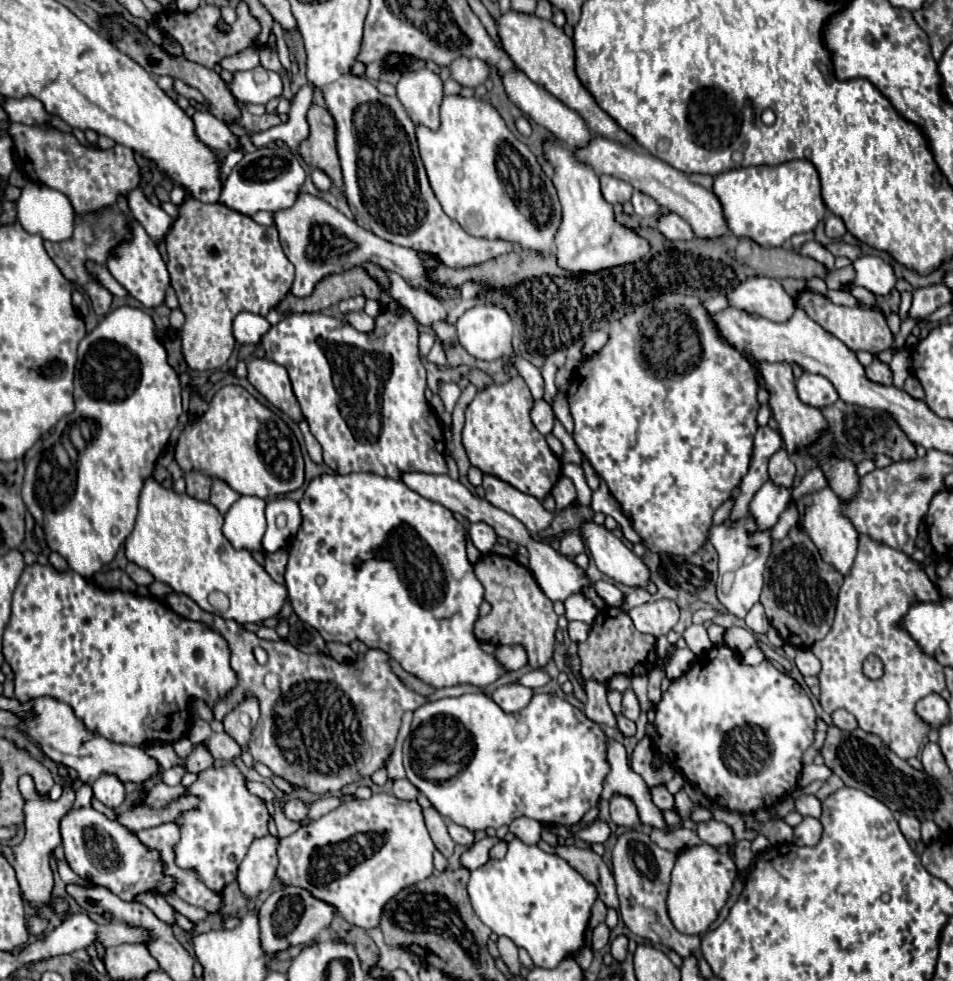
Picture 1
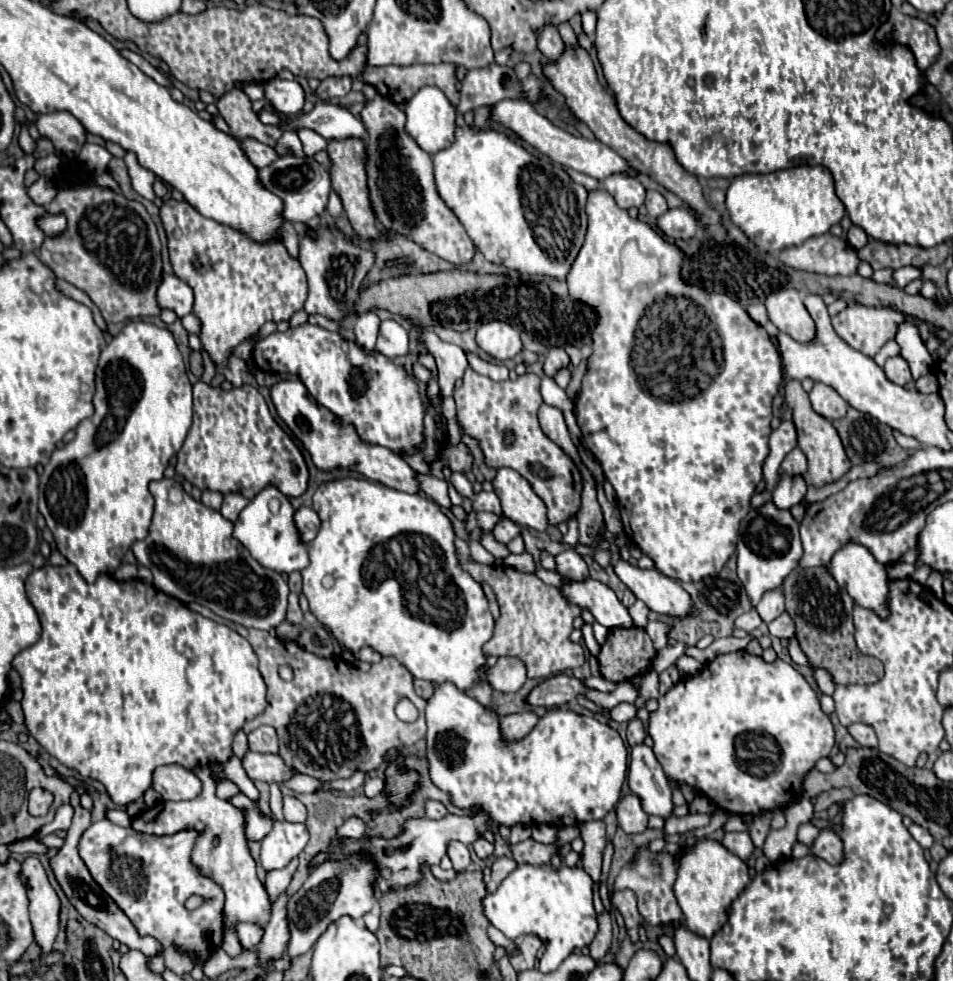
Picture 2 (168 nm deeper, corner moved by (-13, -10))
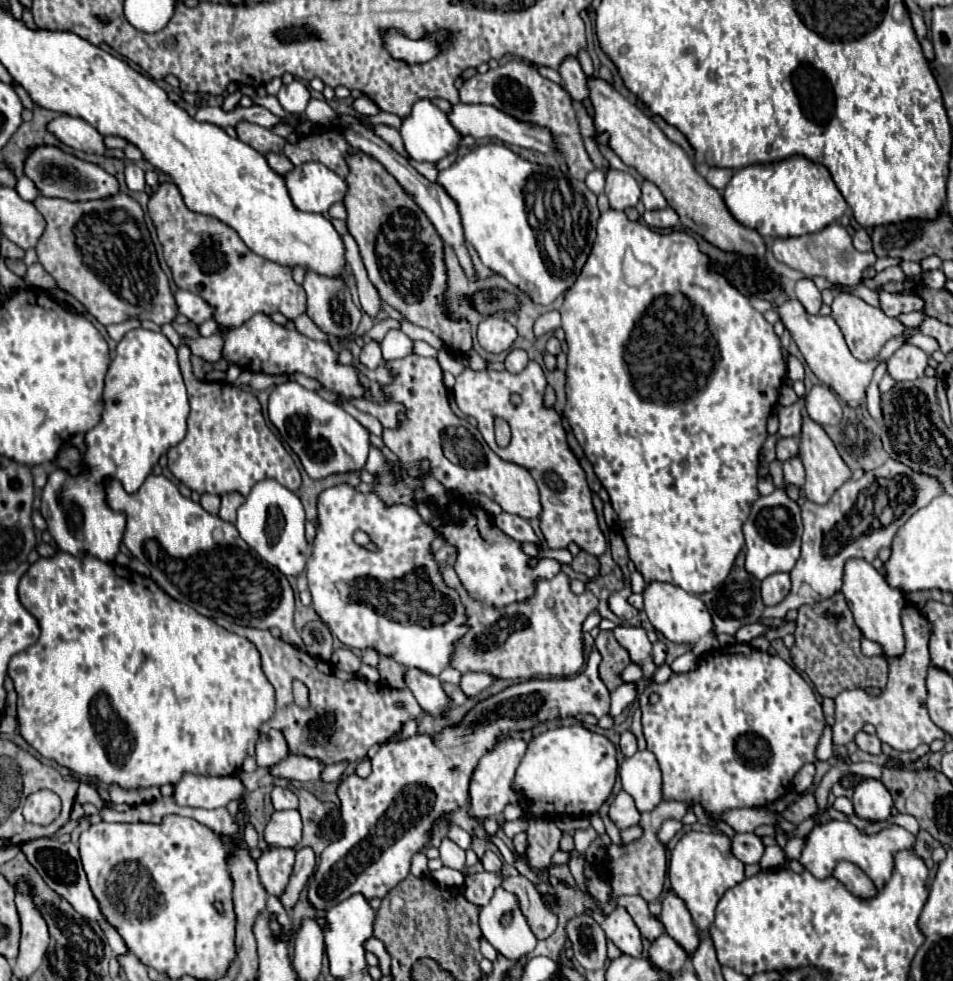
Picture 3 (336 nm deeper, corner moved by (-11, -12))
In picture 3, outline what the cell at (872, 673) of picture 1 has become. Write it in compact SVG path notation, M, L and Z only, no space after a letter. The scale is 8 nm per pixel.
M838 592L836 596L800 606L798 608L798 628L794 632L796 642L790 648L790 656L796 668L800 668L816 686L822 698L836 698L848 688L884 688L888 680L888 664L882 656L864 656L860 652L862 632L856 628L852 612Z

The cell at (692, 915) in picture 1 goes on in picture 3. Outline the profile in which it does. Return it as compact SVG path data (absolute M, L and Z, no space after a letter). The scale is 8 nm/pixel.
M690 830L670 852L668 878L672 882L672 890L676 890L676 894L686 902L694 924L700 930L708 930L720 896L732 888L732 884L744 880L744 864L732 854L732 840L726 834Z

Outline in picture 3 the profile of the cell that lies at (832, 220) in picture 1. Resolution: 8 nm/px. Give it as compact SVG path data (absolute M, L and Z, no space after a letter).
M860 228L854 234L854 248L860 250L860 252L870 252L872 250L872 238L868 236L868 232L864 228Z

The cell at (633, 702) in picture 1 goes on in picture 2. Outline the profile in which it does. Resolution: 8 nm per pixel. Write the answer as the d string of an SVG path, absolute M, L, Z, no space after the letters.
M632 718L628 722L628 742L634 746L638 742L642 742L646 736L646 730L644 730L644 722L640 718Z

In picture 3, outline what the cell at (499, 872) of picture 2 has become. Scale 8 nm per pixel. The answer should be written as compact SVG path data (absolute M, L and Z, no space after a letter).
M476 872L476 874L466 874L464 884L462 884L462 894L468 902L476 906L484 906L490 902L494 890L502 884L502 878L492 872Z

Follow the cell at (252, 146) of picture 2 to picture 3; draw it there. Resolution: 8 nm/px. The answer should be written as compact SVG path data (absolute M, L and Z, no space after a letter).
M270 152L270 154L266 154L266 160L268 160L268 164L272 166L272 170L278 172L278 174L282 174L282 176L294 170L294 164L292 164L284 154L274 154L274 152Z

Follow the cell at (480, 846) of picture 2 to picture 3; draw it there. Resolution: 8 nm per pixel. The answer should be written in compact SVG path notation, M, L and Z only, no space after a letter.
M486 852L480 860L482 860L486 872L494 872L494 874L502 876L502 860L494 852Z

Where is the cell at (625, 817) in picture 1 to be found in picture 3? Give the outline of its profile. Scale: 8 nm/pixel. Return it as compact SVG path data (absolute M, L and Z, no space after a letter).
M620 790L612 804L610 804L610 812L608 812L610 820L618 826L618 828L630 828L636 826L640 820L640 812L634 806L634 800L630 794L626 794L624 790Z

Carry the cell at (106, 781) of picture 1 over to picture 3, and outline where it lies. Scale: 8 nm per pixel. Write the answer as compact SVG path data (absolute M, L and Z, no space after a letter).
M56 552L50 558L38 558L20 578L18 598L22 606L38 620L40 638L24 652L12 656L8 664L8 676L12 678L18 694L20 734L44 758L54 760L76 774L94 776L106 784L116 782L122 788L130 790L130 788L178 784L184 772L208 776L210 770L210 776L232 776L240 772L246 756L254 756L254 746L260 736L260 726L262 722L274 716L276 700L274 700L274 686L262 672L260 652L248 638L228 632L226 628L218 626L212 618L200 616L194 608L174 600L152 578L144 578L120 564L106 564L96 556L84 552L78 556L72 556L68 552Z

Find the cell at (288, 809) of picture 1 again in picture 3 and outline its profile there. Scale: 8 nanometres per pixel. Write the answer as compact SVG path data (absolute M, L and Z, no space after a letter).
M274 786L274 790L272 790L272 804L274 804L276 810L298 808L296 794L290 788L282 788L282 786Z

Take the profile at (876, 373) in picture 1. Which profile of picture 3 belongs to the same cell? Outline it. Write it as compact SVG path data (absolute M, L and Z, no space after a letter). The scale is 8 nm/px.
M904 344L888 360L888 372L896 382L916 380L924 376L926 366L928 366L928 354L912 344Z

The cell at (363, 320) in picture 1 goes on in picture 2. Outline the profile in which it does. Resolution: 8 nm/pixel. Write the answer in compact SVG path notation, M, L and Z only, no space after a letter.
M386 320L380 324L380 334L378 334L378 344L376 350L382 352L388 358L398 358L408 352L408 336L406 330L394 322Z

